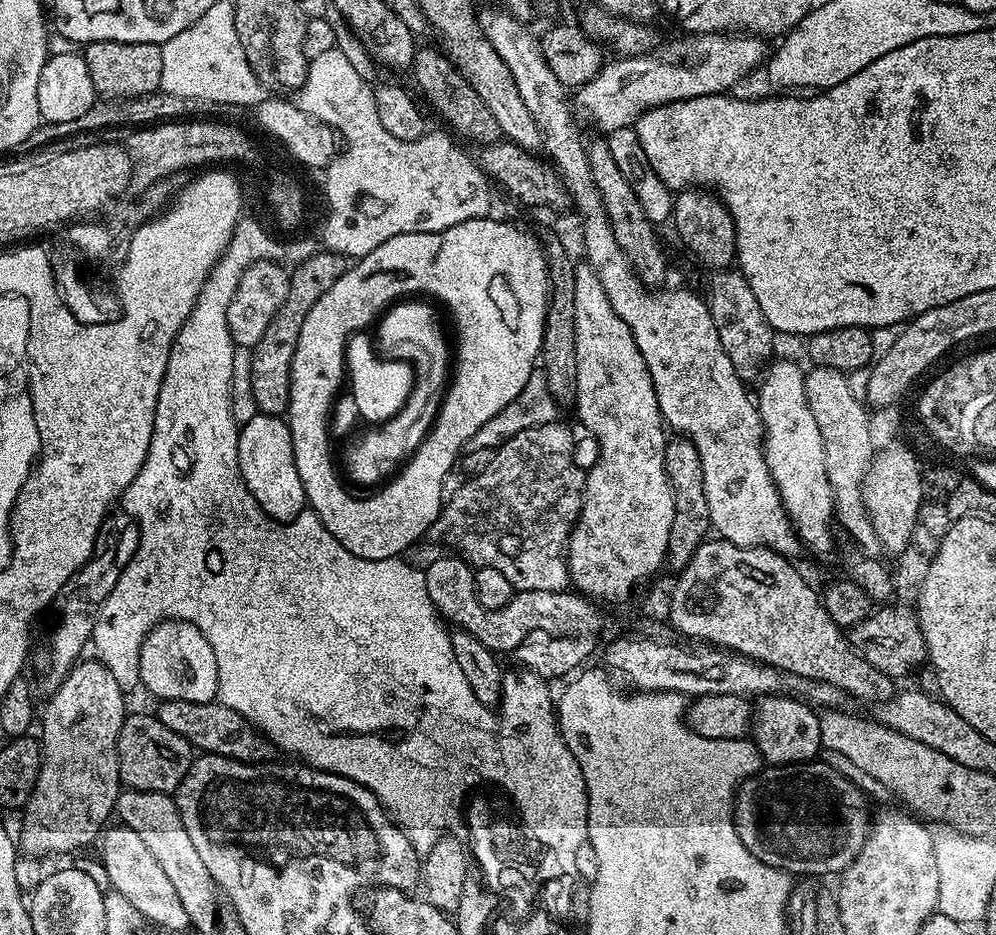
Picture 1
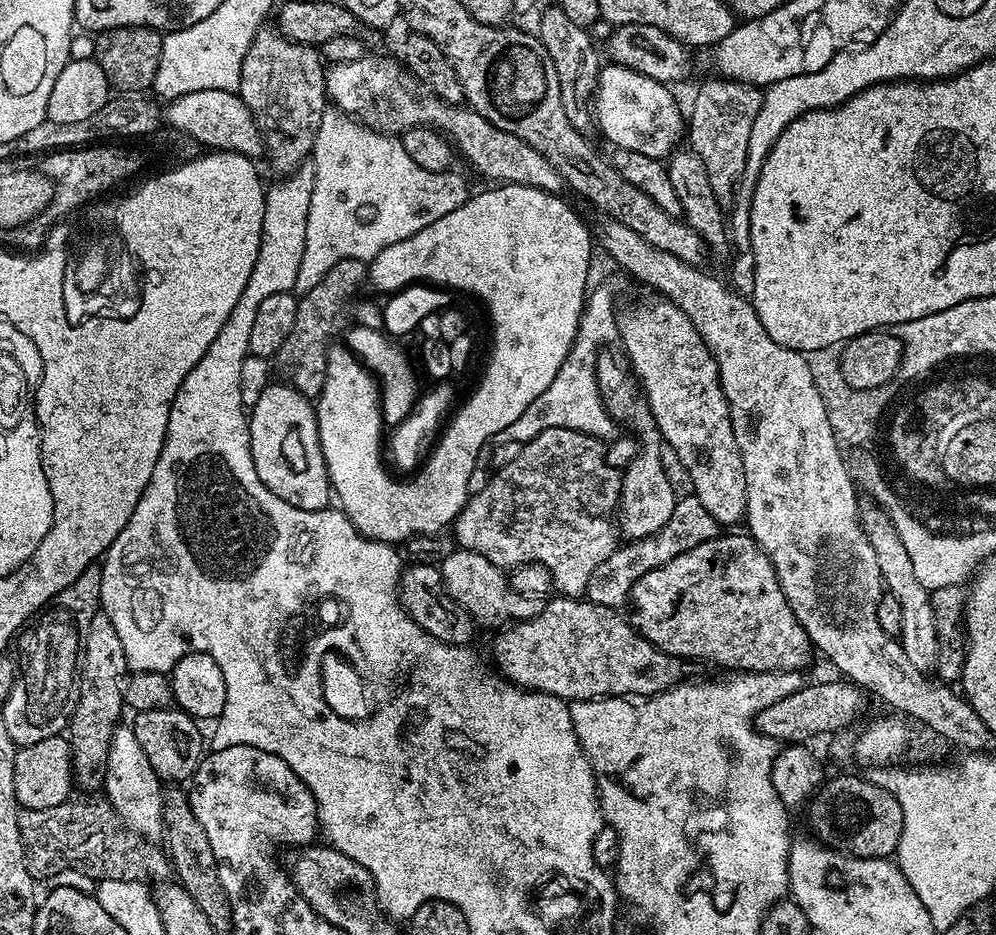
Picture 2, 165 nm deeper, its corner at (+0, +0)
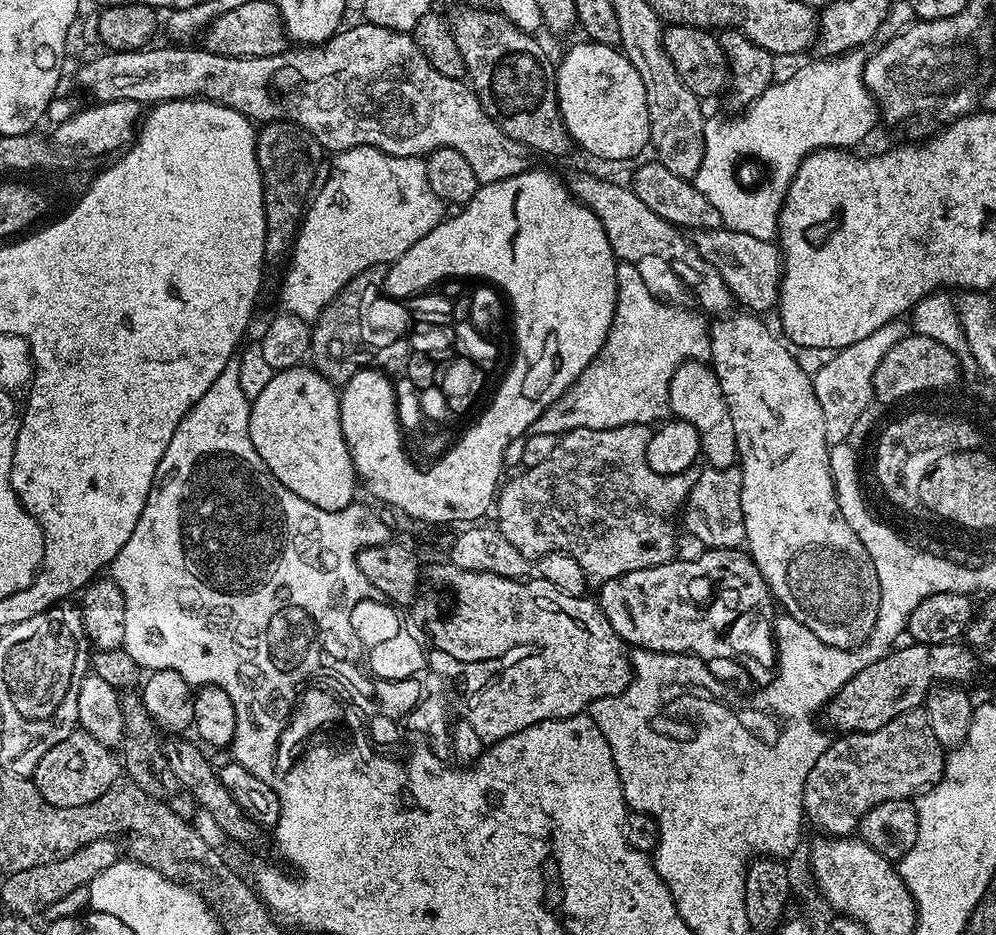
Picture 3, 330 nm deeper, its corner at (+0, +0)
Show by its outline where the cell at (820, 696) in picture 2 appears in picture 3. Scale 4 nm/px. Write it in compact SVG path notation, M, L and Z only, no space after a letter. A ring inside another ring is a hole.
M908 642L905 645L905 648L897 647L888 655L878 658L878 662L866 666L866 670L858 670L858 674L842 686L840 693L824 705L822 716L828 719L829 729L837 728L835 731L840 734L878 730L886 726L886 722L898 718L898 714L917 711L935 684L967 685L967 680L978 669L976 653L960 642Z

